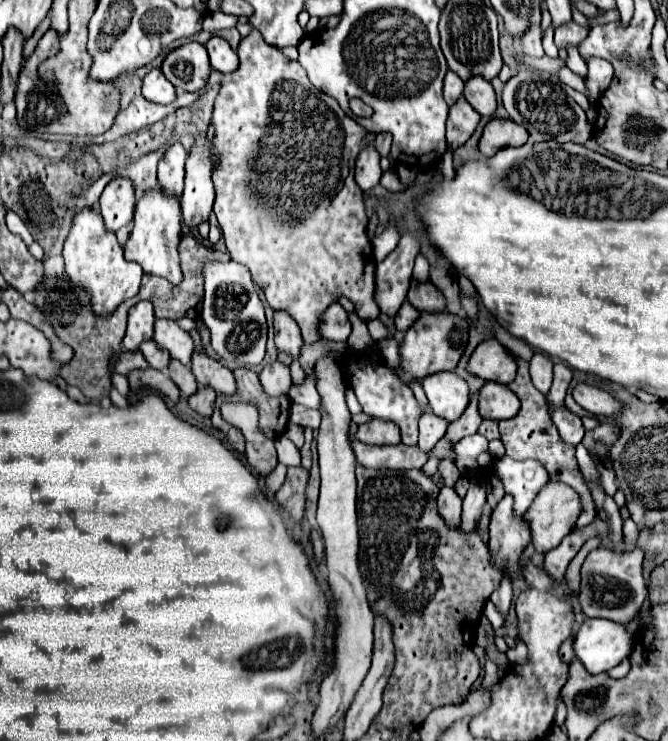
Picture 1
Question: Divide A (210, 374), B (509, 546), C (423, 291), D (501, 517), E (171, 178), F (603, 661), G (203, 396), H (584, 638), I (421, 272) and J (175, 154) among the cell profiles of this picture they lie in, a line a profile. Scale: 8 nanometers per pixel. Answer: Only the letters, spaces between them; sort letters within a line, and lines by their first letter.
A
B D
C
E J
F H
G
I

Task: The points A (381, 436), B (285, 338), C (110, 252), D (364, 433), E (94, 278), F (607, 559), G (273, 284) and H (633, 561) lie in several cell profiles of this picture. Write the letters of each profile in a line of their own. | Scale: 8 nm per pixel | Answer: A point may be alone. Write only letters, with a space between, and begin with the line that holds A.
A D
B
C E
F H
G

